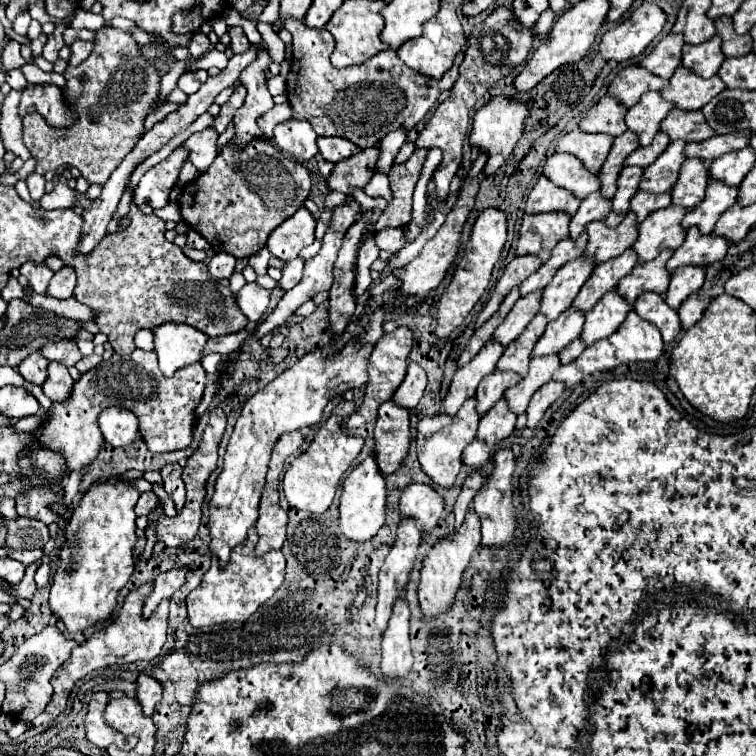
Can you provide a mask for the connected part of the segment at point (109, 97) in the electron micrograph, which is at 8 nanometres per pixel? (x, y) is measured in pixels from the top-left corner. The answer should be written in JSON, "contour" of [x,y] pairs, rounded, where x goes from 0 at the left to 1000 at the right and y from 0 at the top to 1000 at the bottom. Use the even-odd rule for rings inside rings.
{"contour":[[[132,37],[124,56],[122,71],[106,87],[90,87],[85,95],[90,106],[85,124],[111,124],[106,140],[101,140],[101,146],[106,146],[106,167],[95,172],[69,172],[53,151],[34,151],[29,156],[29,188],[40,204],[50,209],[48,230],[61,230],[69,228],[69,222],[93,217],[101,220],[119,243],[138,243],[148,225],[180,193],[196,143],[209,132],[209,93],[185,77],[185,61],[172,45],[156,37]]]}

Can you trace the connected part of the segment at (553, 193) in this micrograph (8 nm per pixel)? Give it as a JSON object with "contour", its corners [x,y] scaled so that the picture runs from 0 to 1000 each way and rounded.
{"contour":[[[714,233],[696,265],[696,283],[722,283],[722,280],[749,280],[751,286],[762,283],[767,265],[751,259],[749,251],[741,251],[725,235]]]}

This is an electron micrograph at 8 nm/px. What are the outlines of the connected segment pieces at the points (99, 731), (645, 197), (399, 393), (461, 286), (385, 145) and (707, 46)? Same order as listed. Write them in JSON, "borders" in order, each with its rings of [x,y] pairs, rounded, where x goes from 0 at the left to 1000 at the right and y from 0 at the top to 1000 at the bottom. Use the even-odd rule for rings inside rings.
{"borders":[[[[127,915],[122,918],[116,929],[116,944],[114,944],[114,976],[127,984],[130,989],[143,989],[146,984],[164,987],[164,971],[151,966],[146,958],[138,952],[138,939],[143,931],[143,918],[140,915]]],[[[841,254],[833,265],[833,280],[841,283],[841,294],[849,294],[860,280],[881,275],[884,270],[886,270],[886,254],[878,254],[878,257]]],[[[550,479],[540,481],[537,489],[537,500],[532,505],[532,511],[524,516],[524,521],[519,524],[524,534],[529,534],[532,540],[550,540],[558,521],[563,513],[563,492],[558,484],[553,484]]],[[[643,275],[630,288],[630,294],[624,299],[622,317],[616,320],[614,336],[606,344],[606,352],[603,352],[603,357],[598,362],[598,370],[595,370],[593,381],[587,384],[582,399],[579,399],[577,442],[582,447],[590,447],[601,434],[606,434],[614,426],[614,421],[619,418],[619,413],[627,407],[627,402],[635,397],[638,386],[643,384],[643,378],[648,373],[651,354],[659,347],[659,339],[664,333],[667,320],[669,320],[669,286],[659,275]]],[[[529,167],[526,172],[511,177],[503,188],[500,188],[500,198],[503,198],[503,209],[497,214],[497,228],[508,228],[513,230],[519,222],[519,214],[529,198],[529,193],[537,188],[537,169]]],[[[944,48],[931,58],[905,58],[902,66],[902,87],[915,93],[929,103],[939,103],[947,98],[952,85],[958,82],[958,71],[952,66],[952,50]]]]}

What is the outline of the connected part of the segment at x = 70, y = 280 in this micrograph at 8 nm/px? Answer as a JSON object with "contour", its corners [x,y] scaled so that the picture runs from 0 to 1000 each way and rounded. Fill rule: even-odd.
{"contour":[[[82,352],[77,360],[71,360],[71,368],[63,378],[63,392],[71,394],[93,394],[101,378],[101,360],[95,352]]]}

